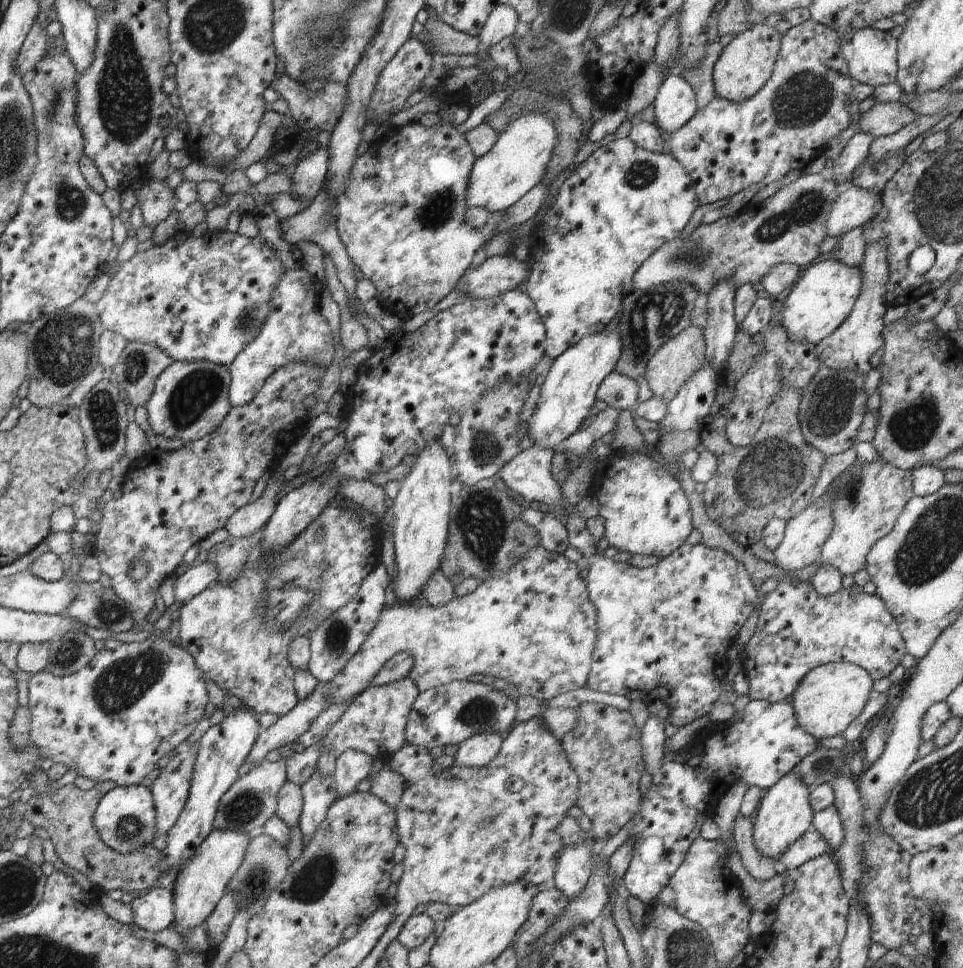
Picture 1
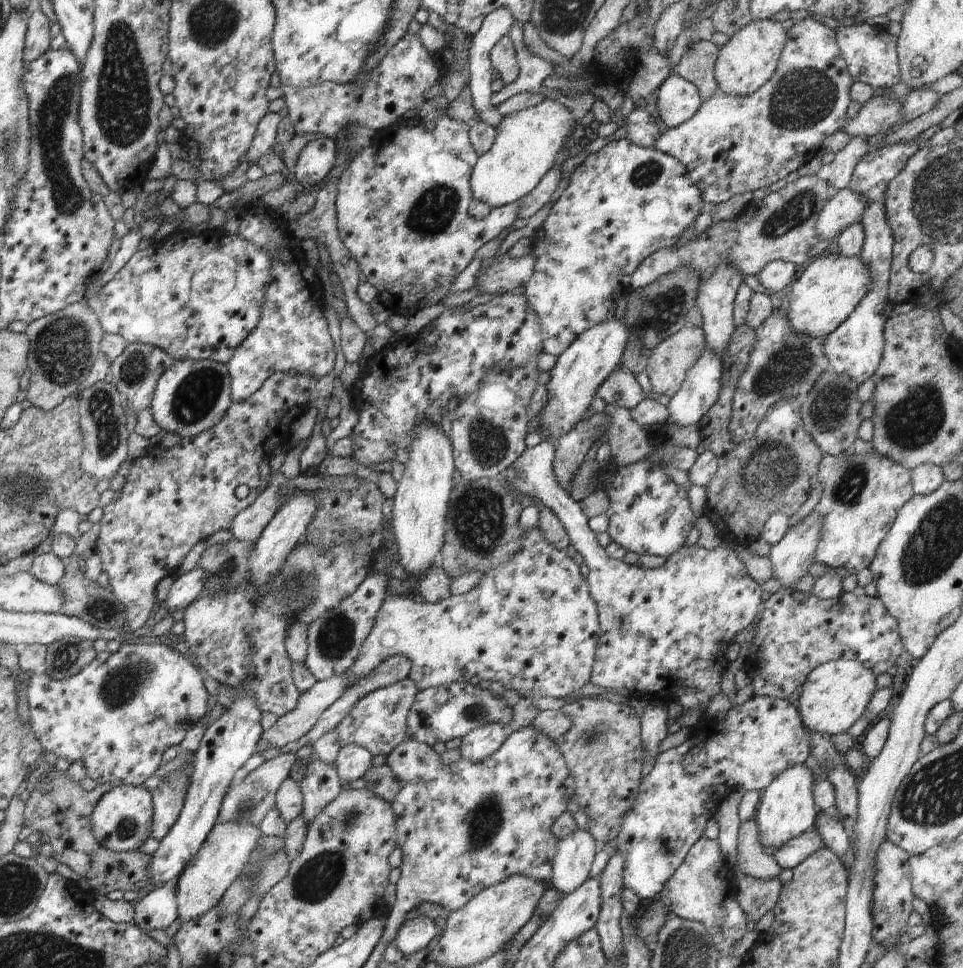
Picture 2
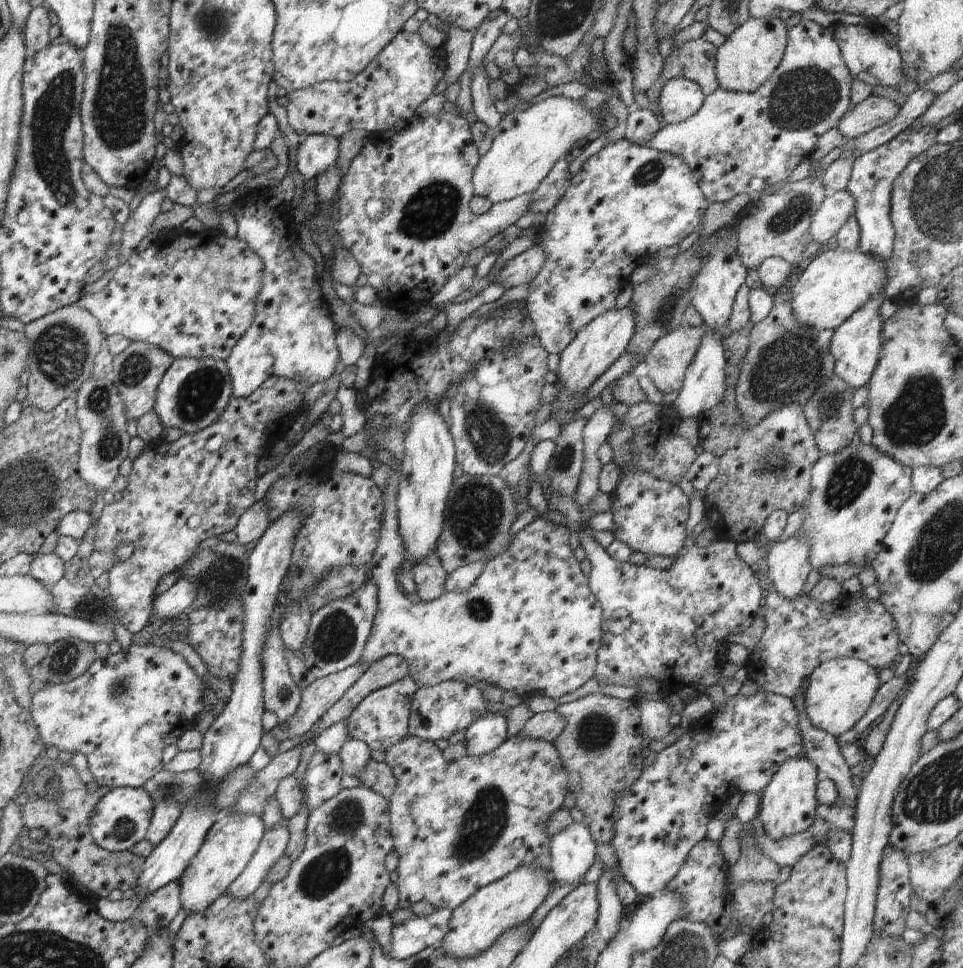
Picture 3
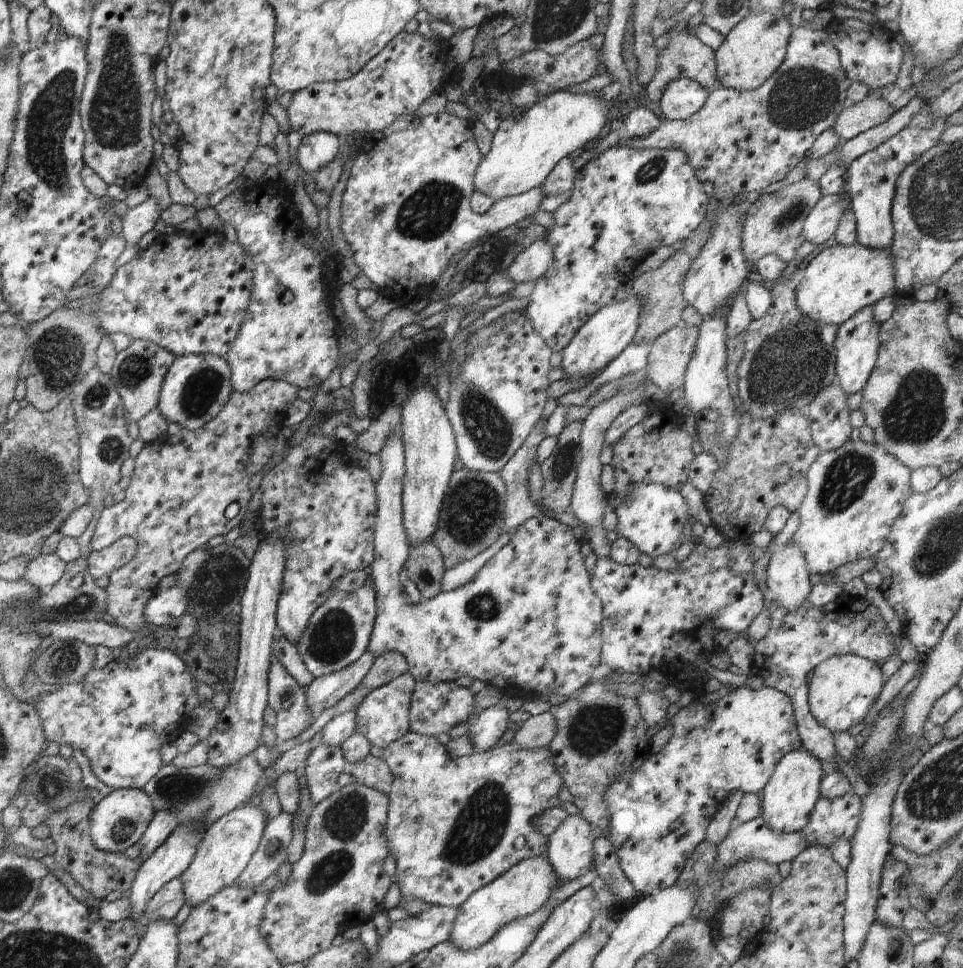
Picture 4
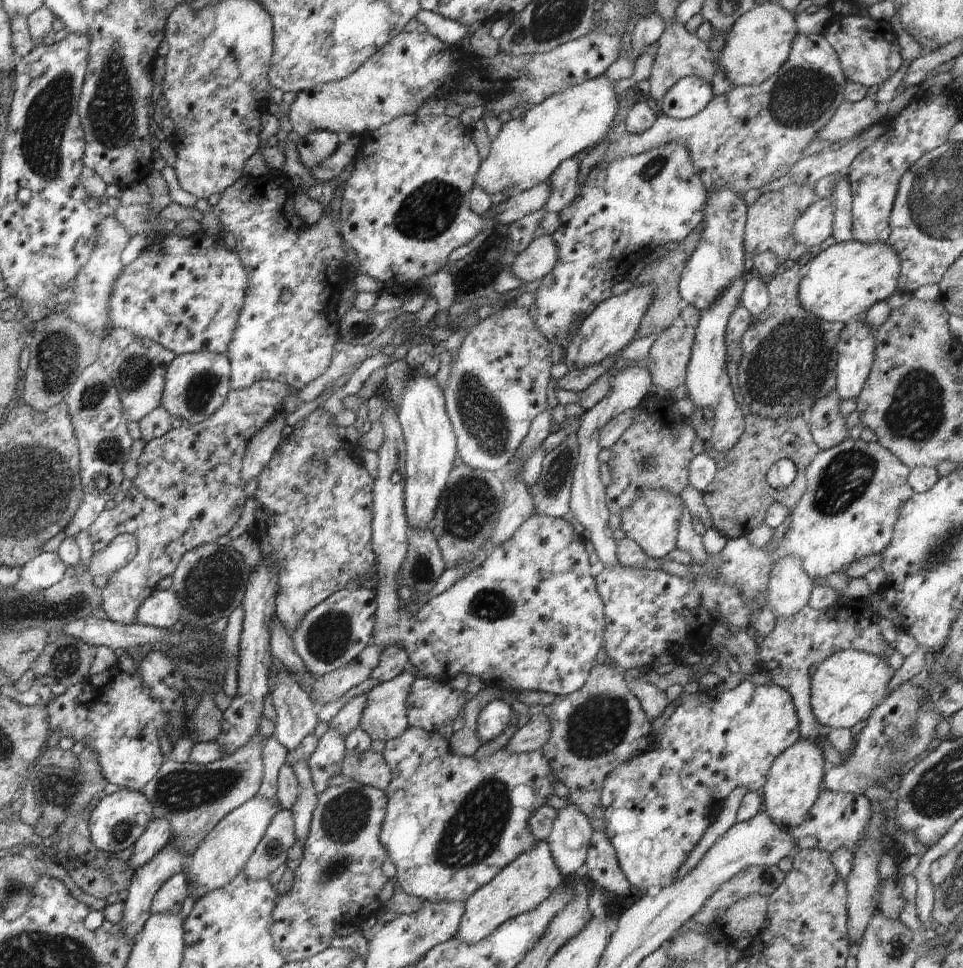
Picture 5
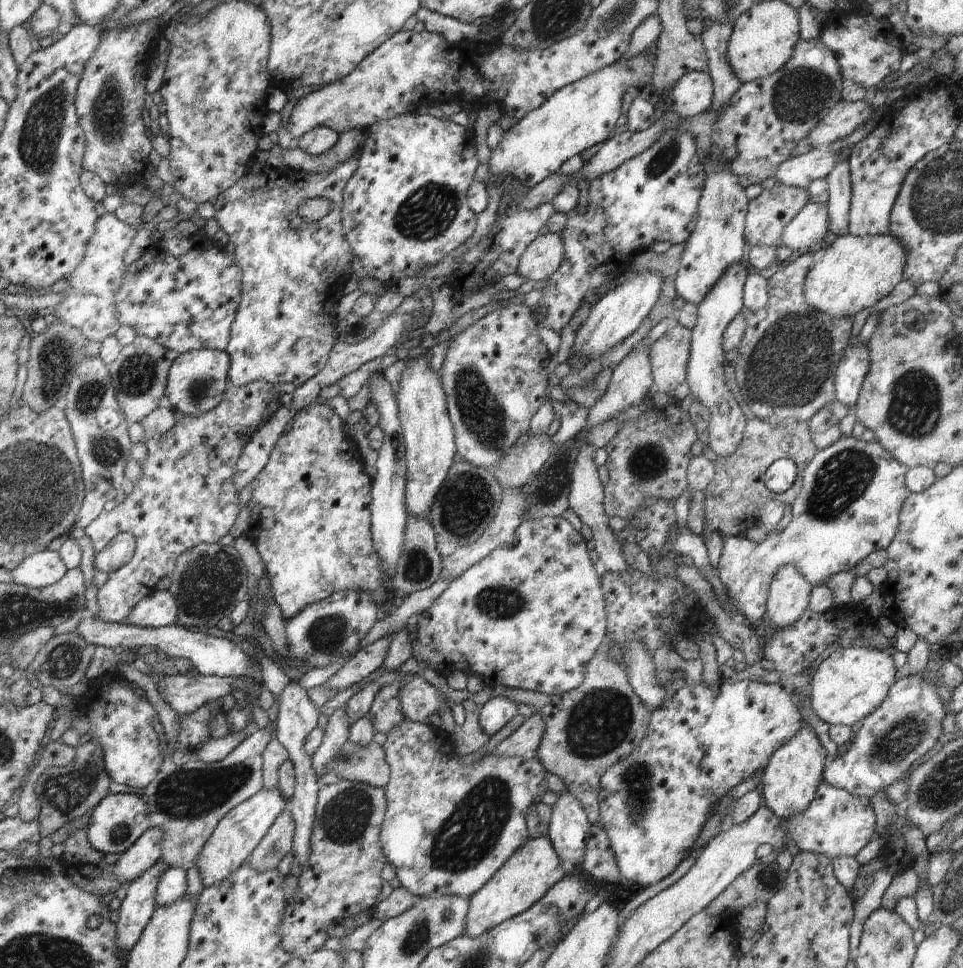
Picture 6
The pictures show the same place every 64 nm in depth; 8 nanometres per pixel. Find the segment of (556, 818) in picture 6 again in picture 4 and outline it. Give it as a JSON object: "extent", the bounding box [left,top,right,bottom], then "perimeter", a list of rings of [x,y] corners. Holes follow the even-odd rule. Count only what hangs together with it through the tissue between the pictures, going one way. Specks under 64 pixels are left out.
{"extent":[548,815,595,883],"perimeter":[[[568,815],[548,838],[548,862],[559,879],[567,883],[591,869],[595,836],[582,815]]]}

